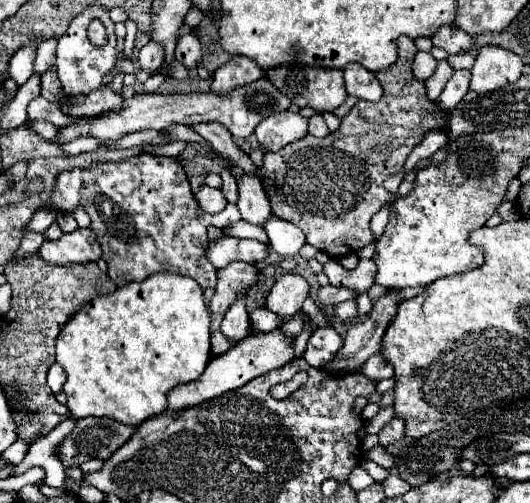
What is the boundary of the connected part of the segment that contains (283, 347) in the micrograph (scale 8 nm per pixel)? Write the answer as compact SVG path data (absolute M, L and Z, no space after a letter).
M279 328L271 330L269 334L251 334L251 336L247 336L243 342L239 342L237 346L227 350L225 354L221 354L217 358L211 358L199 380L193 380L189 384L181 384L181 386L173 388L169 392L169 408L167 410L169 412L179 412L179 410L197 406L197 404L201 404L205 400L211 400L215 396L221 396L229 390L241 388L243 384L247 384L249 380L253 380L261 374L267 374L267 372L271 372L271 370L275 370L283 364L289 364L291 360L297 358L297 354L293 352L293 346L295 346L295 338L285 336Z

